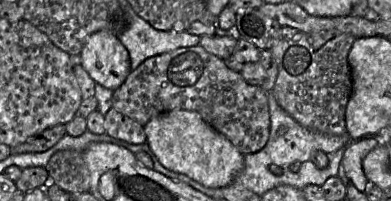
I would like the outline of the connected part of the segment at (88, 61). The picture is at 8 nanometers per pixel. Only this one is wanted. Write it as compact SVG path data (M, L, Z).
M109 31L89 35L79 55L80 65L90 77L112 91L119 88L132 71L127 49Z

